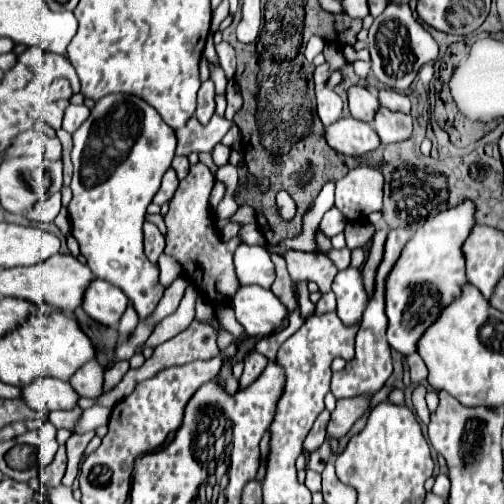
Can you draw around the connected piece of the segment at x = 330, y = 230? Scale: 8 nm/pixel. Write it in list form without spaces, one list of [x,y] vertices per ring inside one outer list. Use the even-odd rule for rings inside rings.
[[[331,208],[331,210],[323,216],[323,220],[321,220],[321,224],[319,224],[319,230],[321,230],[327,238],[333,238],[335,234],[343,232],[343,228],[345,228],[345,216],[341,216],[341,212],[337,212],[335,208]]]

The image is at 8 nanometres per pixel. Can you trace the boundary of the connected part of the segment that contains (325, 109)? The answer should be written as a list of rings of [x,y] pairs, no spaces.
[[[323,88],[317,92],[317,116],[323,122],[323,126],[333,124],[333,120],[341,116],[341,110],[343,110],[343,102],[333,90]]]

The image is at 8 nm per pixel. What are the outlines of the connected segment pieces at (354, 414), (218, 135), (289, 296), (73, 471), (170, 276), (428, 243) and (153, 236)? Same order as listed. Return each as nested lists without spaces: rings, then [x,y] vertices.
[[[357,396],[355,400],[337,400],[337,408],[331,412],[331,420],[327,426],[327,434],[337,440],[343,438],[355,420],[369,408],[367,396]]]
[[[213,114],[207,126],[191,118],[189,124],[185,124],[185,128],[177,130],[177,156],[173,158],[173,168],[177,172],[177,178],[181,180],[189,172],[189,162],[185,156],[189,156],[191,152],[211,152],[231,126],[233,126],[231,120]]]
[[[271,254],[271,260],[275,264],[275,282],[271,284],[271,290],[285,304],[285,308],[289,308],[289,312],[291,312],[297,306],[297,300],[293,294],[293,280],[289,278],[289,272],[285,268],[285,260],[281,256]]]
[[[85,432],[85,434],[73,434],[69,440],[67,440],[67,472],[63,476],[63,486],[71,488],[71,484],[75,482],[77,474],[79,474],[79,464],[83,460],[83,452],[85,452],[85,446],[89,444],[89,440],[95,436],[95,432]]]
[[[163,254],[163,256],[159,258],[159,270],[161,270],[159,280],[161,280],[163,288],[169,288],[169,286],[173,284],[173,280],[177,280],[177,278],[183,276],[181,264],[179,264],[173,256],[169,256],[169,254]]]
[[[465,200],[455,208],[439,212],[429,218],[415,236],[405,244],[399,260],[391,268],[385,280],[385,314],[389,320],[387,340],[389,346],[401,354],[413,354],[417,350],[417,340],[423,336],[425,328],[437,320],[439,310],[453,302],[465,280],[465,258],[461,256],[461,244],[475,226],[473,220],[475,206]]]
[[[145,222],[143,224],[143,234],[145,234],[145,240],[143,240],[143,244],[145,244],[145,256],[153,264],[157,264],[157,258],[165,250],[165,240],[163,240],[159,228],[155,224],[151,224],[151,222]]]

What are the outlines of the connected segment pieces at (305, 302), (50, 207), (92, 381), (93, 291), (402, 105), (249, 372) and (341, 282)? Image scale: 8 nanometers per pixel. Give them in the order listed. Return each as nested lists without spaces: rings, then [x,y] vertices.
[[[302,281],[296,283],[299,293],[299,309],[303,318],[307,319],[314,314],[315,304],[309,299],[310,292],[308,290],[308,282]]]
[[[53,194],[47,196],[45,200],[39,200],[29,212],[27,218],[33,222],[41,222],[41,224],[49,224],[55,220],[55,216],[61,210],[61,194]]]
[[[89,360],[85,362],[69,380],[69,384],[73,386],[73,390],[79,396],[87,396],[87,398],[97,398],[101,394],[103,388],[103,366],[97,364],[97,360]]]
[[[95,278],[83,294],[81,308],[93,320],[105,326],[113,326],[119,322],[127,308],[127,296],[117,286],[111,286],[109,282]]]
[[[381,88],[379,90],[379,104],[393,110],[393,112],[409,112],[411,110],[411,102],[405,94],[393,92],[389,88]]]
[[[251,352],[245,358],[245,370],[239,380],[239,388],[247,388],[251,382],[255,382],[261,376],[261,372],[265,370],[265,366],[267,366],[267,358],[261,356],[259,352]]]
[[[345,268],[333,280],[333,292],[337,296],[337,316],[345,324],[355,324],[367,306],[365,288],[361,286],[361,270]]]

